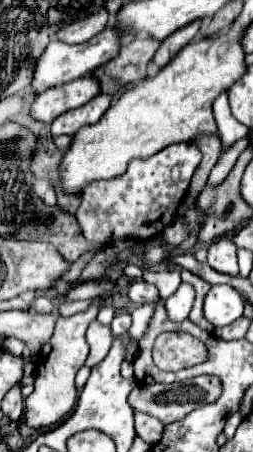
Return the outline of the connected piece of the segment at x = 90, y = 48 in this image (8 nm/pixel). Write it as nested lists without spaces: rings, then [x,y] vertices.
[[[107,26],[95,38],[91,38],[83,44],[75,44],[75,46],[67,46],[59,40],[53,40],[43,50],[43,54],[39,56],[39,60],[35,64],[33,82],[31,82],[33,92],[41,94],[53,86],[61,86],[61,84],[67,84],[71,80],[77,80],[81,76],[91,74],[91,70],[95,70],[95,66],[101,66],[103,62],[107,62],[107,58],[111,58],[111,54],[115,54],[115,50],[119,50],[119,46],[121,46],[121,38],[115,38],[115,30],[111,30],[111,26]]]

